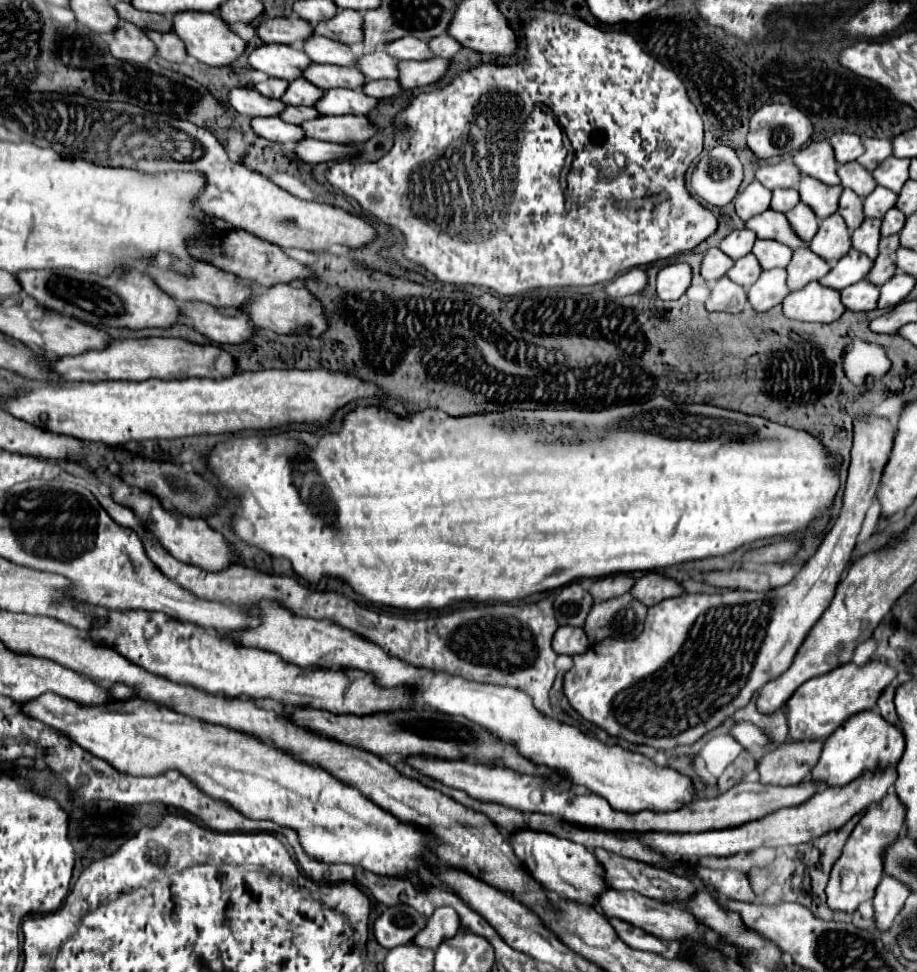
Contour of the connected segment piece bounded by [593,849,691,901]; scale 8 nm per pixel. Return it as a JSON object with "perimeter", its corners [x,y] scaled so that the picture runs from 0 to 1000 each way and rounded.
{"perimeter":[[[647,873],[647,880],[651,882],[651,886],[660,894],[660,910],[664,915],[695,917],[703,923],[719,925],[719,927],[725,927],[727,923],[738,923],[738,921],[745,923],[745,919],[749,919],[749,915],[754,915],[754,910],[749,910],[749,904],[734,900],[734,898],[721,894],[721,892],[712,892],[712,890],[706,890],[706,888],[699,888],[699,886],[692,886],[692,884],[684,884],[684,882],[677,882],[677,880],[660,876],[660,873]]]}

